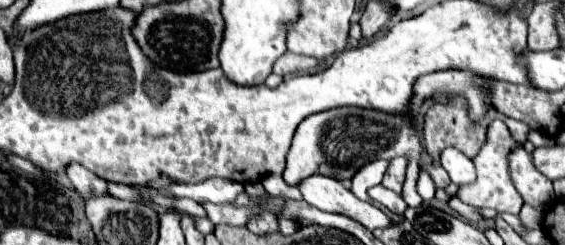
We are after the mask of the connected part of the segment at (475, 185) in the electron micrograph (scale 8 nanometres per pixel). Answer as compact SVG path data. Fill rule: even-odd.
M497 121L491 123L485 147L479 151L477 157L473 157L473 163L475 163L475 169L477 169L477 179L471 185L461 185L459 191L457 191L457 197L461 201L469 203L469 205L475 205L475 207L489 207L489 209L497 209L499 213L517 215L521 205L523 205L523 199L517 193L517 189L513 187L511 177L509 177L509 169L507 169L507 155L515 147L521 147L521 145L511 139L507 127L497 125Z

